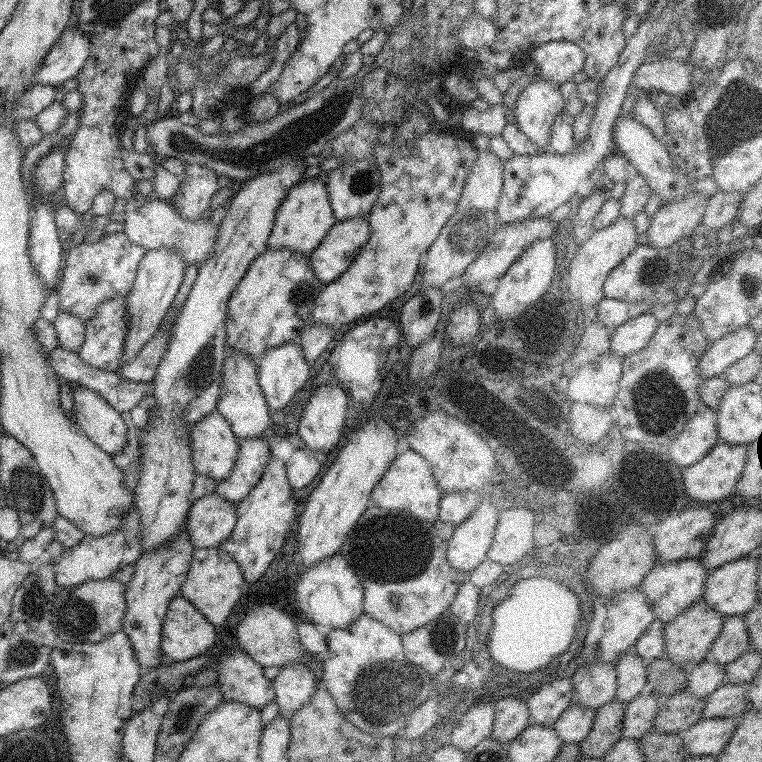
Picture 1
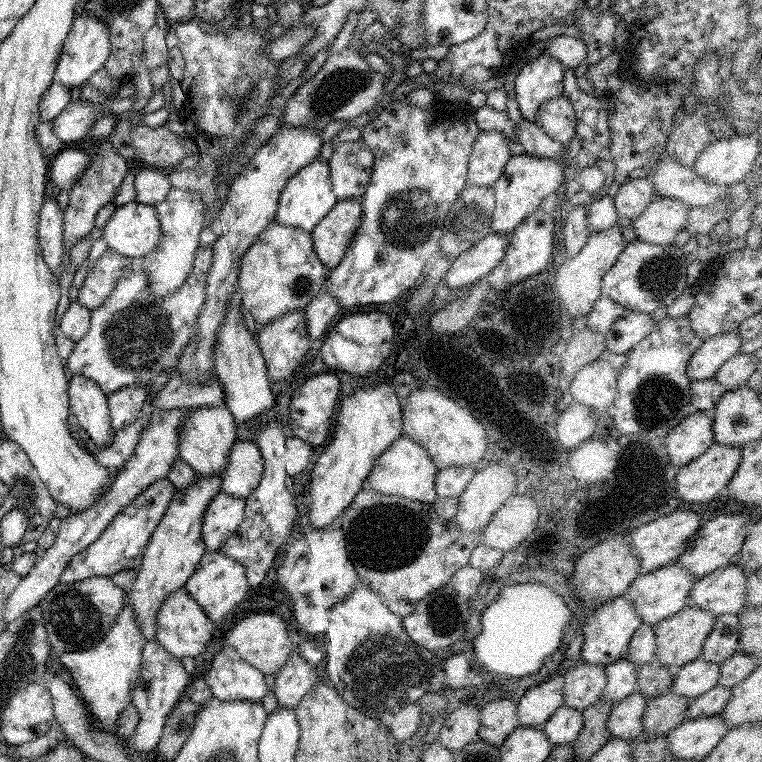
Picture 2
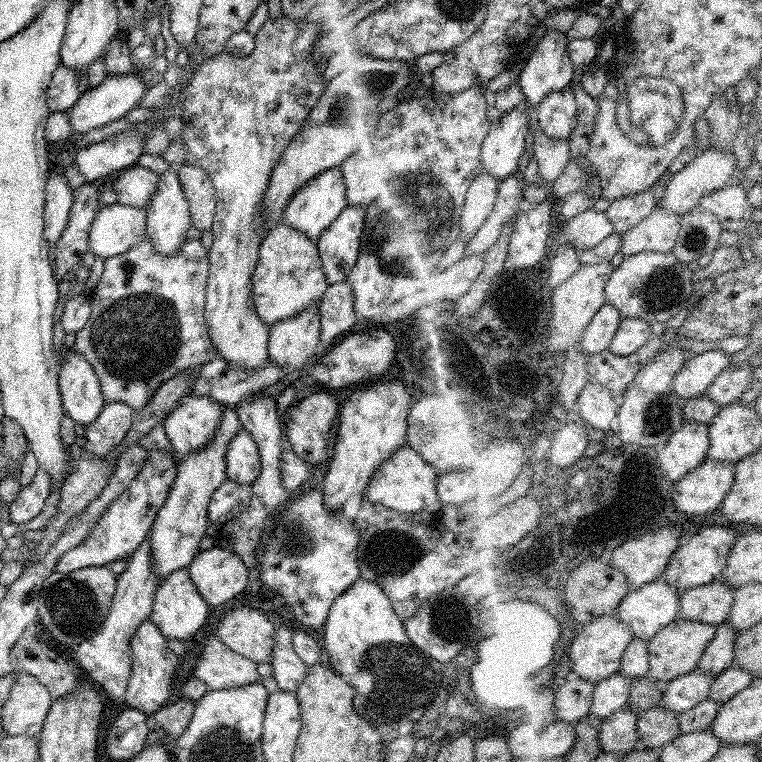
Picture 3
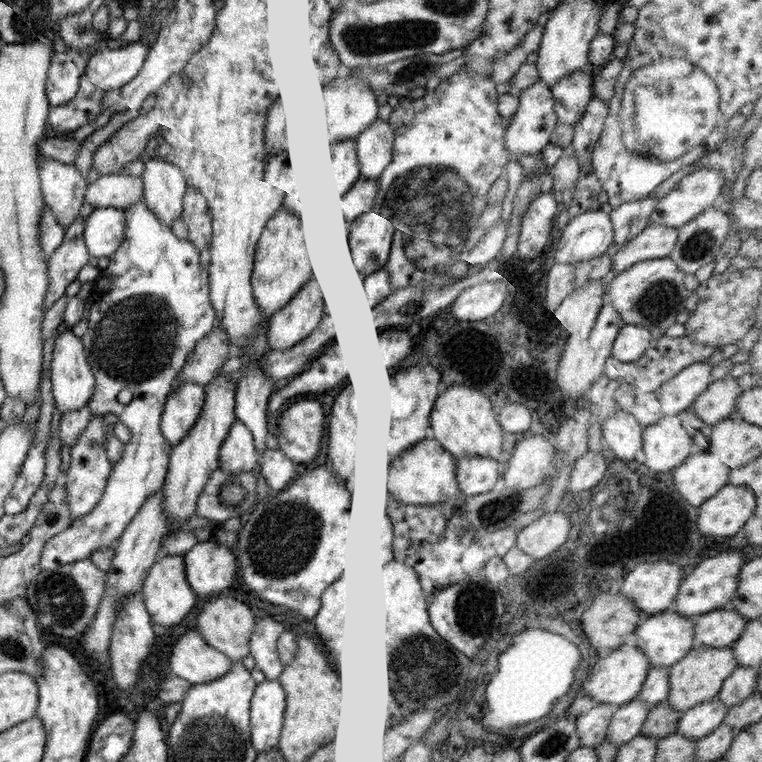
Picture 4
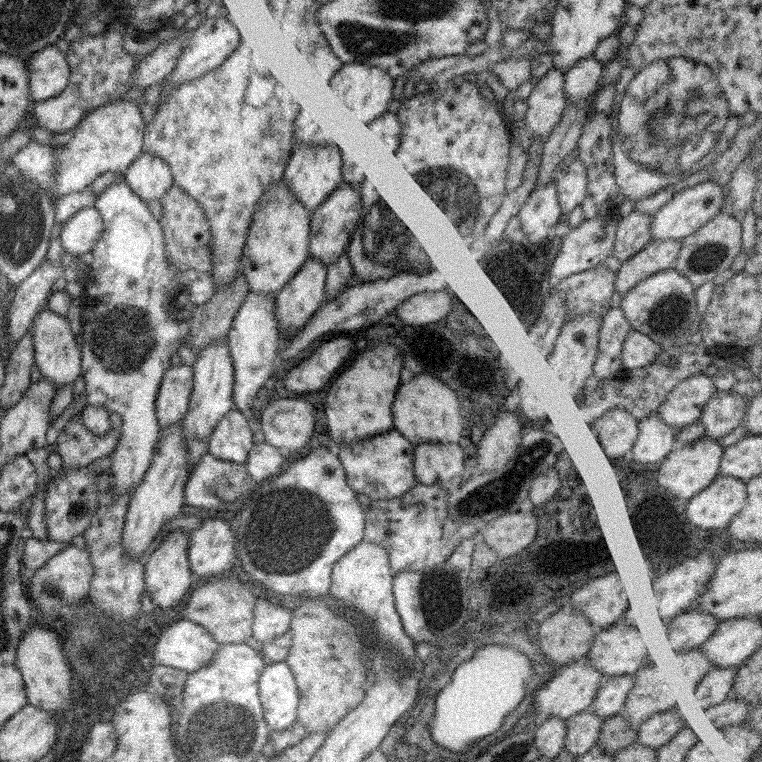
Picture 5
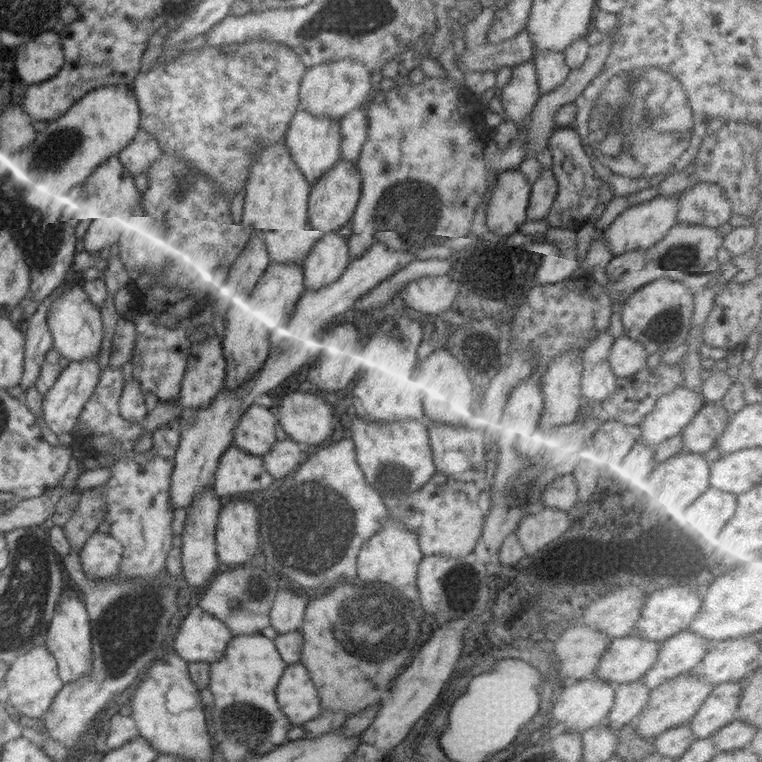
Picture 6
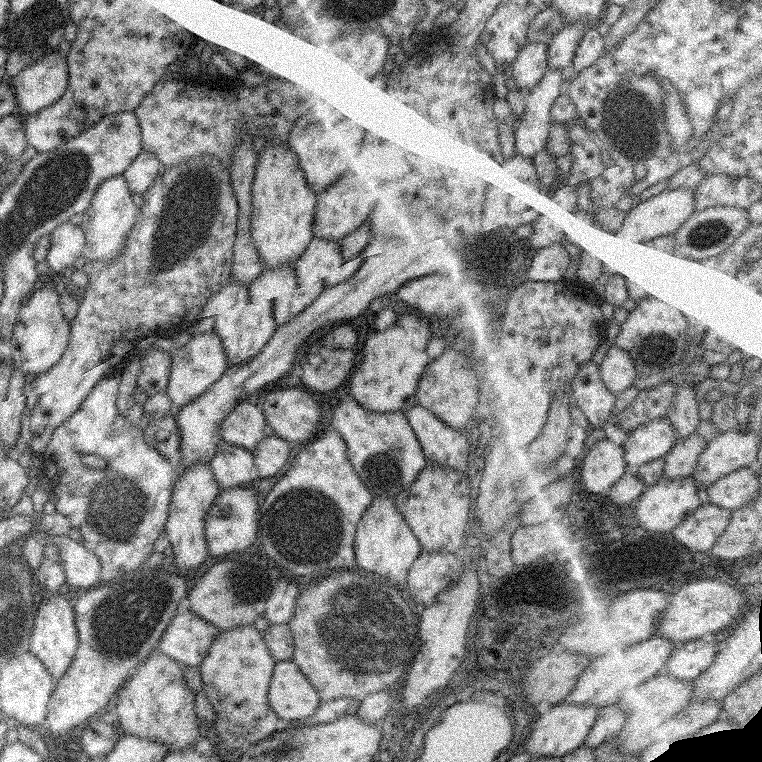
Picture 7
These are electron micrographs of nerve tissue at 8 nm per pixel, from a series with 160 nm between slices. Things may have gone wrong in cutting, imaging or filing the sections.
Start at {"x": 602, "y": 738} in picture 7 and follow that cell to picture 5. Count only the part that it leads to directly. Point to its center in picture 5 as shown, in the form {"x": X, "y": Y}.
{"x": 612, "y": 697}

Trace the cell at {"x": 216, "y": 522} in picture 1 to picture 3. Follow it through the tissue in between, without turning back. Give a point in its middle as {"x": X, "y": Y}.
{"x": 229, "y": 500}

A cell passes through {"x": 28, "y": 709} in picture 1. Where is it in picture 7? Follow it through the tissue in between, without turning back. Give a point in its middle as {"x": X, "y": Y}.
{"x": 24, "y": 686}

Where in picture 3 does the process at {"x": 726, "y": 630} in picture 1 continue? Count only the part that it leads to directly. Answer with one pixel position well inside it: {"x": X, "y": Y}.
{"x": 719, "y": 655}

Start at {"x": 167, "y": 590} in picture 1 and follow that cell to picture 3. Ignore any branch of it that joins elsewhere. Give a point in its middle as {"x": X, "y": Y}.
{"x": 181, "y": 523}

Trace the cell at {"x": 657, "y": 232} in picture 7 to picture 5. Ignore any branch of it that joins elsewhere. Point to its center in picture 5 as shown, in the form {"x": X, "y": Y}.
{"x": 685, "y": 212}

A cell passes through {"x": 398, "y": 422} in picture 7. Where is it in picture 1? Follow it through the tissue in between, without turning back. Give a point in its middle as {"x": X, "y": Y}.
{"x": 408, "y": 486}

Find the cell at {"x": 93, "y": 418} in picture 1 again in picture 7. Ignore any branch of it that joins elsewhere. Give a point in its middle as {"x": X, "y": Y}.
{"x": 40, "y": 337}

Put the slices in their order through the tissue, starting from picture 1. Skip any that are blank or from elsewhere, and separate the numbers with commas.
1, 2, 3, 4, 5, 6, 7

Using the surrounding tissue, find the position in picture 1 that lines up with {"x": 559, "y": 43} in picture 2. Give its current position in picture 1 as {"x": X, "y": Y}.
{"x": 562, "y": 53}

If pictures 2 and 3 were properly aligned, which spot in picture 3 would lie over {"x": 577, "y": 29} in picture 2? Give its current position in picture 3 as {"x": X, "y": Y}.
{"x": 578, "y": 31}

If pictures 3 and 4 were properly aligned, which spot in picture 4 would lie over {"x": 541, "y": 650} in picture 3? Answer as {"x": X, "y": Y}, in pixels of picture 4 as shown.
{"x": 570, "y": 664}

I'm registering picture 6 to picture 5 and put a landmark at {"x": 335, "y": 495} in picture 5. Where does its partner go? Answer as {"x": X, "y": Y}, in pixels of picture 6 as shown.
{"x": 358, "y": 496}

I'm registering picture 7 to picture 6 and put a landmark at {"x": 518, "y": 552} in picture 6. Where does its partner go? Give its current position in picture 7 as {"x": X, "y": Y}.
{"x": 505, "y": 569}

